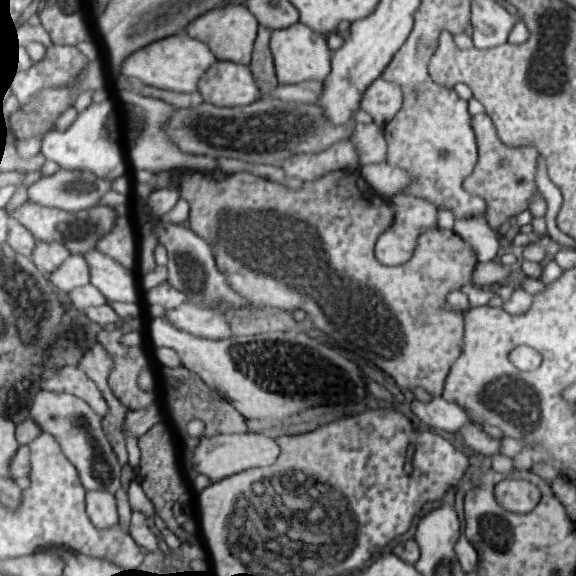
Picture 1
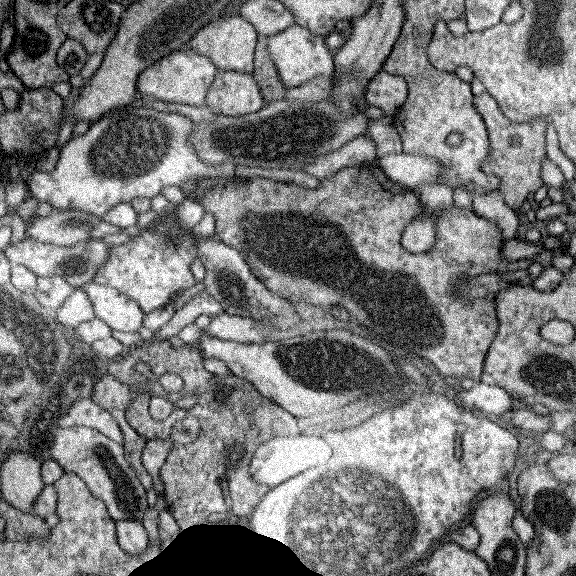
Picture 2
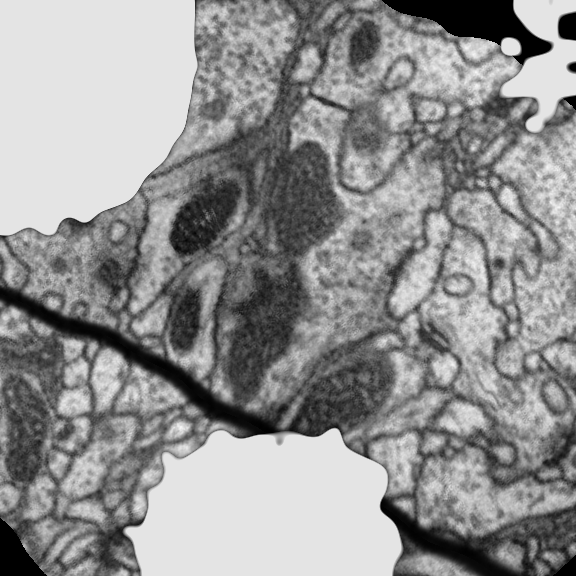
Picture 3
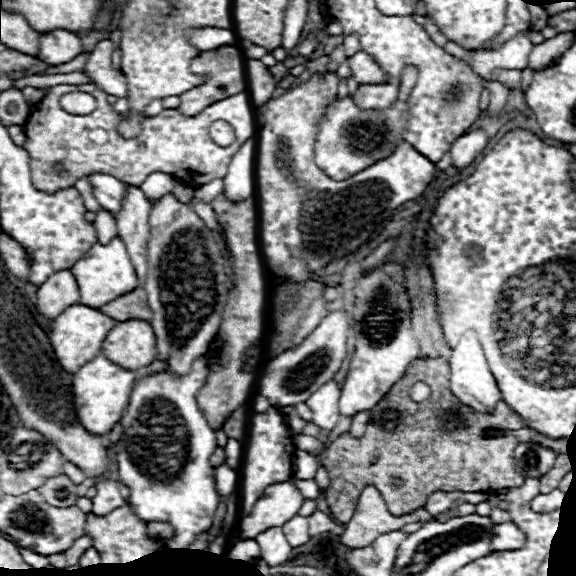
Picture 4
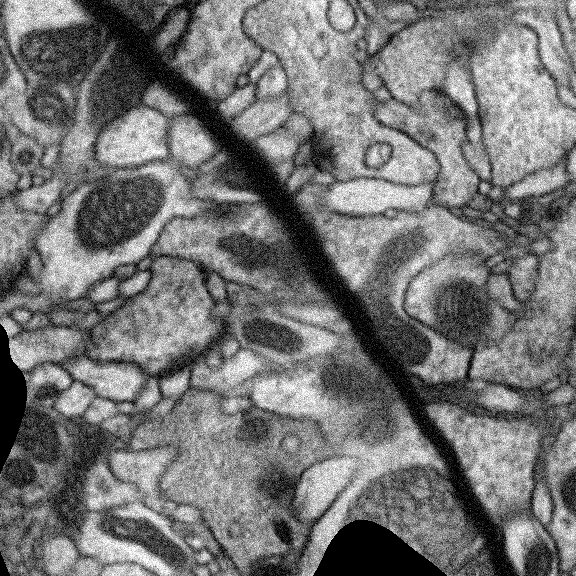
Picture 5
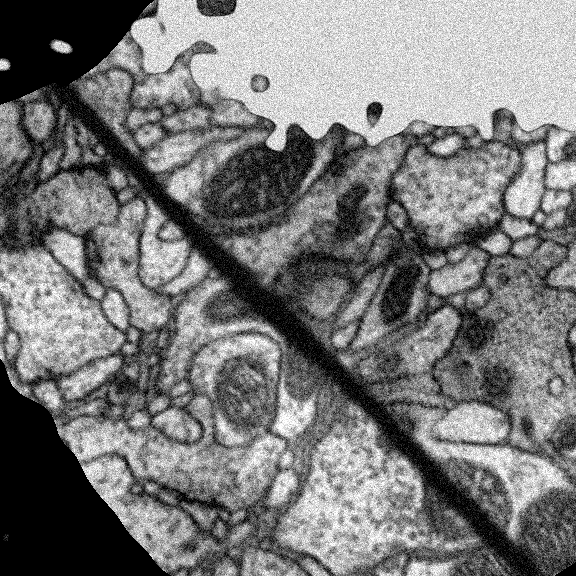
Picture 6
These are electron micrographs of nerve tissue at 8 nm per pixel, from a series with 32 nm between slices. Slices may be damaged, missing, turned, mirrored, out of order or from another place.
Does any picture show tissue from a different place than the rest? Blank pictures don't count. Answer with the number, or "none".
none

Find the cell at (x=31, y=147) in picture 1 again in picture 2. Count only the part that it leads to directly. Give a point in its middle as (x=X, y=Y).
(x=15, y=191)

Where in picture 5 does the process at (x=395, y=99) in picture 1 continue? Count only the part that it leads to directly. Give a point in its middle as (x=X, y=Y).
(x=298, y=125)

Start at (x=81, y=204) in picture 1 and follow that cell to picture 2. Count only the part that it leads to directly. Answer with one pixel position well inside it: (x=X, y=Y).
(x=67, y=228)

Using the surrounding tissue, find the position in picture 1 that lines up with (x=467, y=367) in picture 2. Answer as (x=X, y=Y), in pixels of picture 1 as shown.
(x=426, y=382)

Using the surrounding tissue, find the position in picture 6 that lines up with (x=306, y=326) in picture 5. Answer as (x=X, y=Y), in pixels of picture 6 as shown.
(x=369, y=308)

